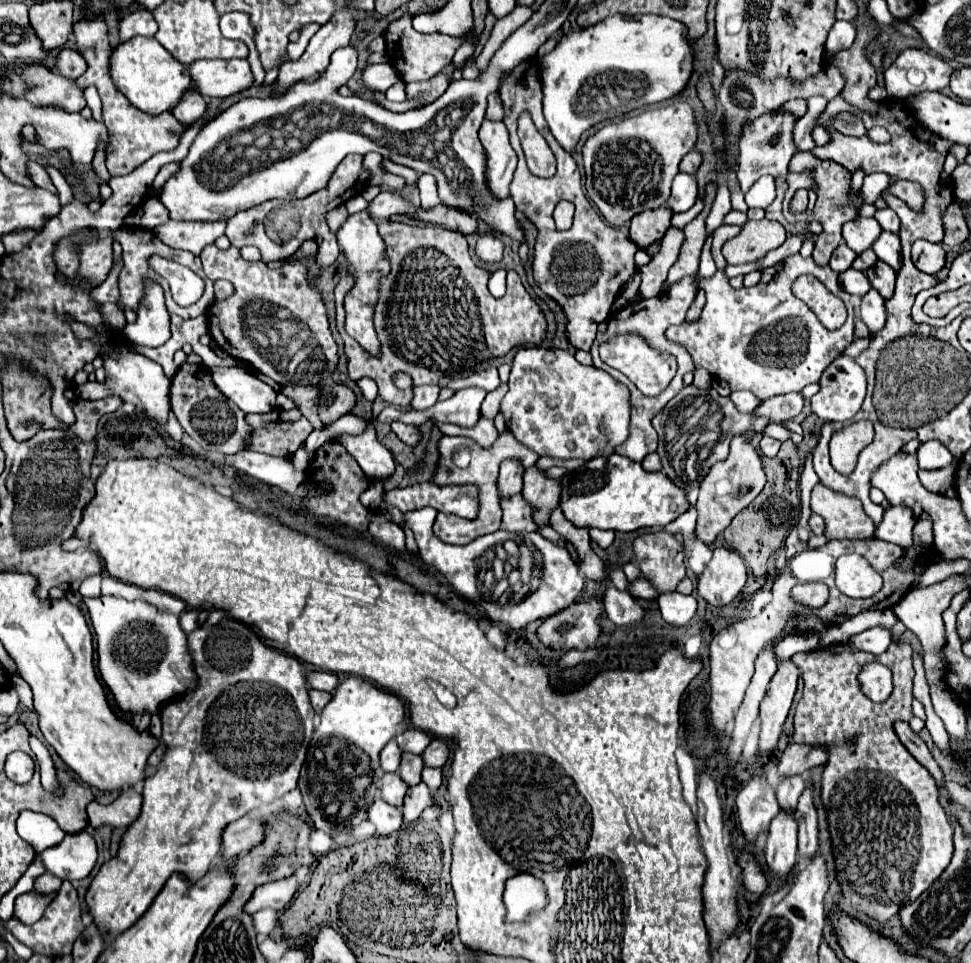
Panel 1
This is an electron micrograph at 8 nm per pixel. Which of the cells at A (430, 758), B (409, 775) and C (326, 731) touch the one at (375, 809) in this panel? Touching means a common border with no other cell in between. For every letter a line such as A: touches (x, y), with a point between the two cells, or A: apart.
A: apart
B: apart
C: touches (368, 806)

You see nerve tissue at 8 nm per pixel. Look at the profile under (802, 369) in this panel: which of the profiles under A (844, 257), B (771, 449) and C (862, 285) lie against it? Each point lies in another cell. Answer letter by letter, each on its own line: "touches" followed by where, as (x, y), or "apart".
A: touches (833, 269)
B: apart
C: touches (842, 287)

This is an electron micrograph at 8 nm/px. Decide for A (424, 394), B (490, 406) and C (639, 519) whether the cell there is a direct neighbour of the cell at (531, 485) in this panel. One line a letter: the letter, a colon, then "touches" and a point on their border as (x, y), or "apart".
A: apart
B: apart
C: touches (558, 493)

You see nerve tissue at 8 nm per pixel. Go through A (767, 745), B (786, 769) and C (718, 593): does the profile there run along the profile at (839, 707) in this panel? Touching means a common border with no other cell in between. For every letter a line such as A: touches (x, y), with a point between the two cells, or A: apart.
A: touches (796, 666)
B: touches (815, 745)
C: apart

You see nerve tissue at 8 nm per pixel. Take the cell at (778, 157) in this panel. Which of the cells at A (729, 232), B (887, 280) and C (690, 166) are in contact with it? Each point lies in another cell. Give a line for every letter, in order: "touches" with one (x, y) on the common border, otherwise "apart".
A: apart
B: apart
C: apart

